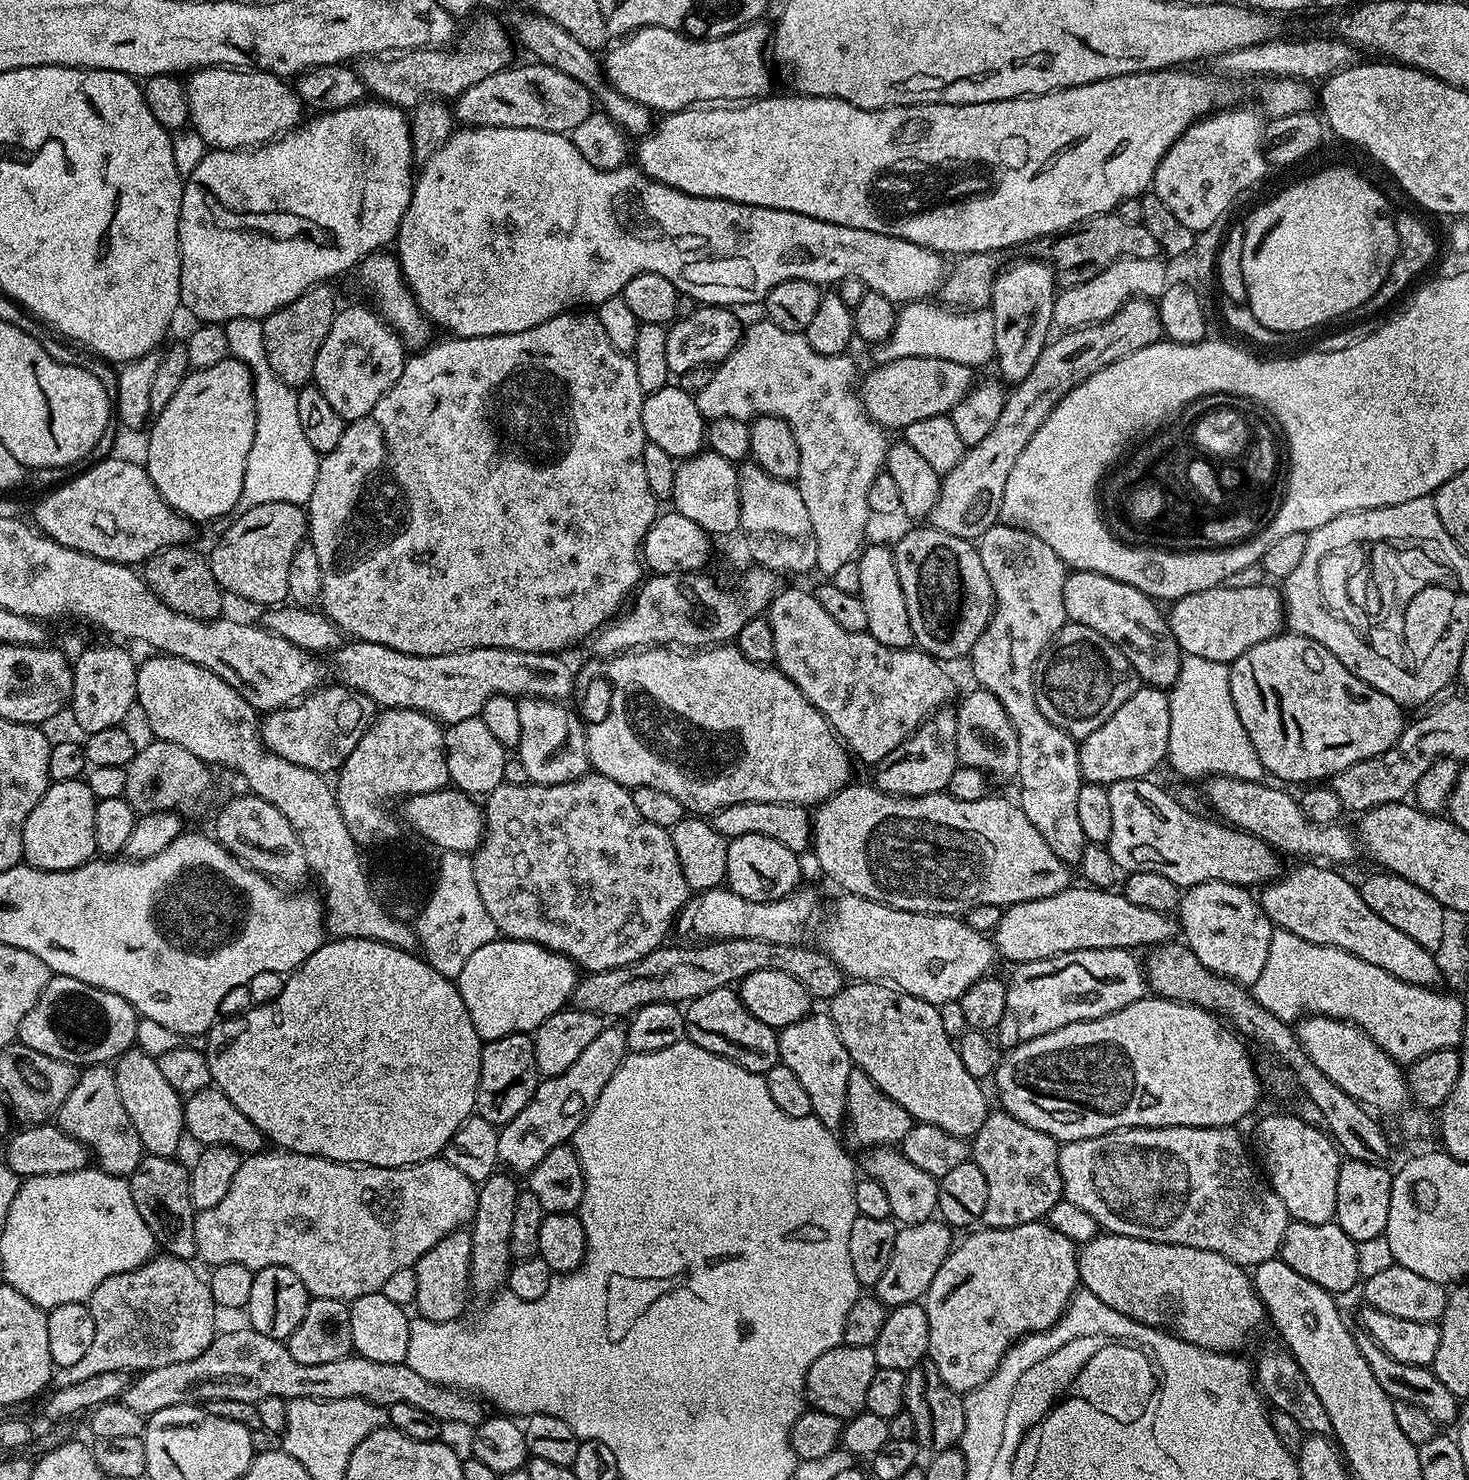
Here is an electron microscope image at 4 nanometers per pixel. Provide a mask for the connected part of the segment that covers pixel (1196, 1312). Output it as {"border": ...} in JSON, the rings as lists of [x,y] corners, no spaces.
{"border":[[[1099,1234],[1093,1240],[1081,1243],[1078,1248],[1077,1277],[1082,1285],[1083,1291],[1094,1294],[1094,1298],[1099,1298],[1101,1302],[1106,1302],[1113,1310],[1118,1310],[1118,1314],[1126,1314],[1138,1322],[1142,1322],[1151,1328],[1160,1328],[1163,1332],[1169,1332],[1179,1340],[1190,1342],[1199,1348],[1208,1348],[1211,1352],[1235,1353],[1236,1348],[1240,1348],[1248,1340],[1248,1332],[1252,1332],[1260,1323],[1265,1323],[1266,1313],[1264,1304],[1258,1298],[1256,1287],[1252,1285],[1249,1273],[1241,1268],[1239,1264],[1230,1262],[1222,1258],[1222,1254],[1214,1254],[1214,1250],[1198,1250],[1194,1246],[1178,1246],[1177,1244],[1159,1244],[1153,1240],[1143,1240],[1142,1238],[1130,1238],[1129,1236],[1113,1236],[1111,1234]]]}

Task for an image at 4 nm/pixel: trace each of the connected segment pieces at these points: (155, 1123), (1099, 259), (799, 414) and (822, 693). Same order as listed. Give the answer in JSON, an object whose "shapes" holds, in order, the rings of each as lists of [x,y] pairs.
{"shapes":[[[[133,1046],[115,1060],[114,1071],[122,1106],[126,1106],[126,1114],[130,1114],[134,1130],[138,1130],[138,1138],[145,1153],[149,1156],[175,1157],[180,1148],[180,1139],[185,1139],[186,1136],[184,1100],[180,1093],[174,1090],[174,1086],[166,1082],[162,1070],[158,1070],[156,1056],[143,1052],[140,1046]]],[[[1119,214],[1091,216],[1083,225],[1069,230],[1055,241],[1050,263],[1056,273],[1056,282],[1061,289],[1073,288],[1082,282],[1090,282],[1102,270],[1106,270],[1116,260],[1157,259],[1161,255],[1158,238],[1146,230],[1144,223],[1126,222]]],[[[761,318],[757,324],[747,325],[746,331],[740,340],[740,345],[731,352],[726,359],[721,360],[715,365],[710,383],[695,393],[696,405],[698,410],[704,416],[705,421],[711,422],[718,418],[738,418],[739,420],[753,421],[757,416],[777,416],[782,418],[790,426],[790,430],[794,434],[794,438],[798,442],[798,454],[800,455],[800,478],[798,487],[802,494],[802,502],[806,502],[806,514],[810,514],[810,526],[812,527],[812,537],[816,543],[816,567],[817,573],[821,572],[821,577],[830,578],[834,574],[834,570],[838,570],[841,566],[846,566],[846,562],[856,560],[862,549],[865,547],[864,531],[868,528],[868,518],[870,519],[870,511],[868,509],[867,499],[870,495],[870,488],[875,484],[875,480],[885,471],[886,461],[888,459],[888,449],[890,440],[887,440],[885,429],[879,424],[875,424],[868,417],[867,410],[864,409],[863,402],[860,401],[858,391],[858,372],[856,376],[856,364],[851,360],[851,355],[827,356],[826,354],[818,354],[818,350],[814,350],[814,346],[810,346],[810,342],[804,337],[803,332],[791,332],[790,330],[782,330],[782,326],[774,326],[772,321],[767,318]]],[[[785,587],[777,592],[772,600],[772,605],[766,610],[766,619],[774,634],[775,667],[779,668],[782,674],[786,674],[786,678],[790,678],[790,682],[794,682],[794,686],[798,686],[798,690],[802,690],[805,698],[828,719],[828,724],[832,727],[833,732],[836,733],[844,747],[857,761],[860,759],[862,763],[869,764],[869,766],[879,764],[882,758],[886,758],[886,754],[890,754],[890,750],[894,750],[907,736],[911,736],[933,712],[938,712],[945,707],[952,695],[954,695],[953,697],[957,695],[956,684],[948,677],[948,672],[944,669],[947,667],[942,666],[941,661],[937,660],[936,657],[921,652],[915,646],[910,648],[882,646],[882,642],[878,642],[878,638],[871,636],[868,631],[851,632],[850,630],[842,630],[842,626],[838,626],[838,622],[834,622],[834,618],[830,618],[830,614],[826,614],[826,610],[822,610],[822,605],[818,602],[815,594],[811,591],[803,592],[800,588],[787,588]]]]}

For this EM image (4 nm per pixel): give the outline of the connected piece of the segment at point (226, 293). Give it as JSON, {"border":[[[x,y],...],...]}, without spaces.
{"border":[[[361,102],[346,106],[346,110],[334,110],[313,115],[312,121],[301,123],[283,136],[261,144],[251,150],[221,148],[208,150],[198,166],[194,167],[184,180],[184,193],[180,199],[178,218],[178,238],[180,239],[180,302],[183,311],[197,316],[197,321],[206,324],[225,325],[234,318],[254,318],[263,321],[265,316],[274,314],[282,306],[294,302],[306,291],[317,284],[331,281],[331,276],[340,276],[357,267],[360,261],[374,252],[387,249],[396,239],[406,206],[410,206],[414,183],[414,157],[410,120],[405,109],[383,102]]]}

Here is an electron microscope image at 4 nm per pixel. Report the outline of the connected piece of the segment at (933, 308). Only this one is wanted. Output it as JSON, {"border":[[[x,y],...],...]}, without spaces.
{"border":[[[914,300],[897,311],[894,330],[879,345],[878,352],[884,362],[907,356],[929,356],[979,366],[987,360],[989,363],[996,354],[994,318],[988,310],[957,310],[928,300]]]}

